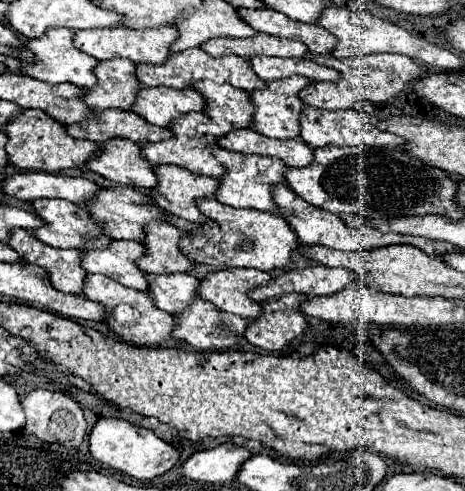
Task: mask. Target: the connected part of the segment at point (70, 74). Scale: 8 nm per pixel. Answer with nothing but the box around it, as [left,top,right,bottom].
[22,29,98,87]

